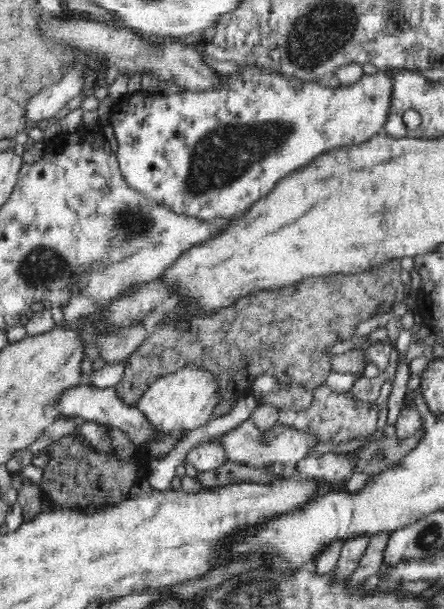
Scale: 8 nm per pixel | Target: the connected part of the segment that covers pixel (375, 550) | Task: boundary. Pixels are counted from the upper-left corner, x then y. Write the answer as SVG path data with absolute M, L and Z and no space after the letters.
M382 531L382 533L370 538L367 548L359 561L358 567L348 577L348 585L350 585L352 589L354 589L354 587L361 588L368 577L379 572L388 539L390 538L386 531Z

